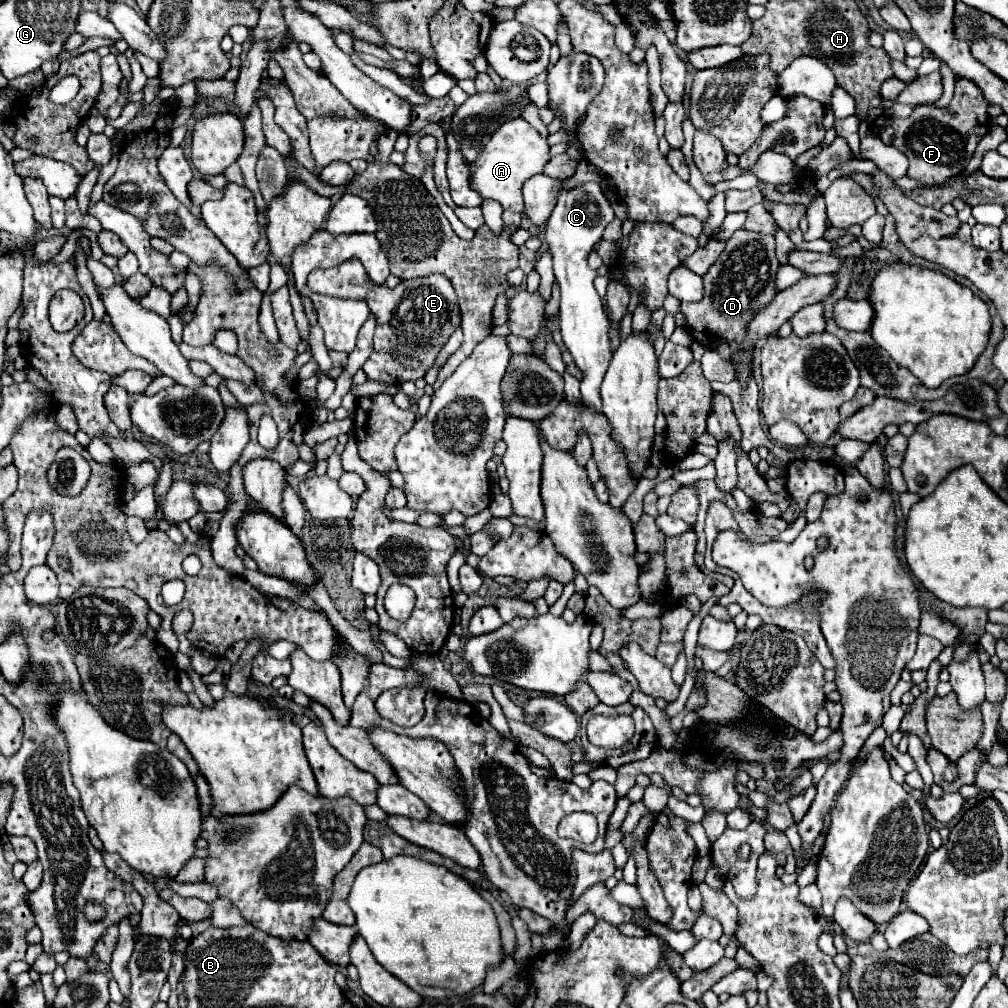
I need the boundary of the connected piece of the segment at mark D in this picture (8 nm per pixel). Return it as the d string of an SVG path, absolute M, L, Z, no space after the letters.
M737 230L729 240L725 250L719 254L715 264L703 276L705 296L699 302L681 302L681 314L687 320L687 332L695 342L705 348L719 352L721 358L731 362L735 368L741 362L743 340L747 336L747 326L767 304L777 296L775 274L779 260L775 254L775 238L759 232Z

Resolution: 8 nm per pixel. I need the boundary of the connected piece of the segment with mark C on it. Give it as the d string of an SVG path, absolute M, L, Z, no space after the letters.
M557 178L559 190L557 190L557 202L555 208L545 222L545 240L549 244L549 252L553 254L553 270L555 278L561 286L561 336L569 352L573 354L575 364L583 372L581 378L581 396L583 406L591 408L595 412L601 412L601 380L611 360L609 350L609 320L605 316L605 308L601 304L601 298L597 290L593 288L595 270L587 266L587 256L591 254L593 246L601 240L605 226L615 218L611 202L605 198L601 186L597 182L583 182L575 188L567 188L565 184L571 178Z

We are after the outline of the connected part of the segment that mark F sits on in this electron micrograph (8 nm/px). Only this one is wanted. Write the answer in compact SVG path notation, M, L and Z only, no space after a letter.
M957 78L953 102L947 108L937 108L933 104L915 106L911 116L899 120L879 118L875 122L875 132L883 144L891 144L905 152L909 158L907 176L923 184L941 184L949 176L963 172L973 158L979 140L989 132L987 100L971 80Z

